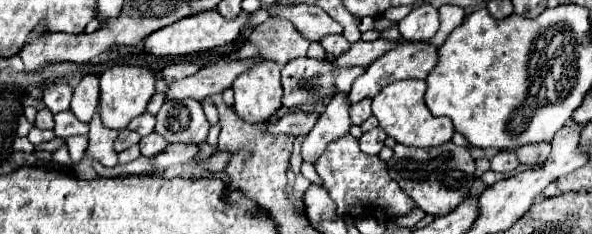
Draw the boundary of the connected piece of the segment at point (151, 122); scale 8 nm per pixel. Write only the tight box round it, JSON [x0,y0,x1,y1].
[127,114,155,136]

